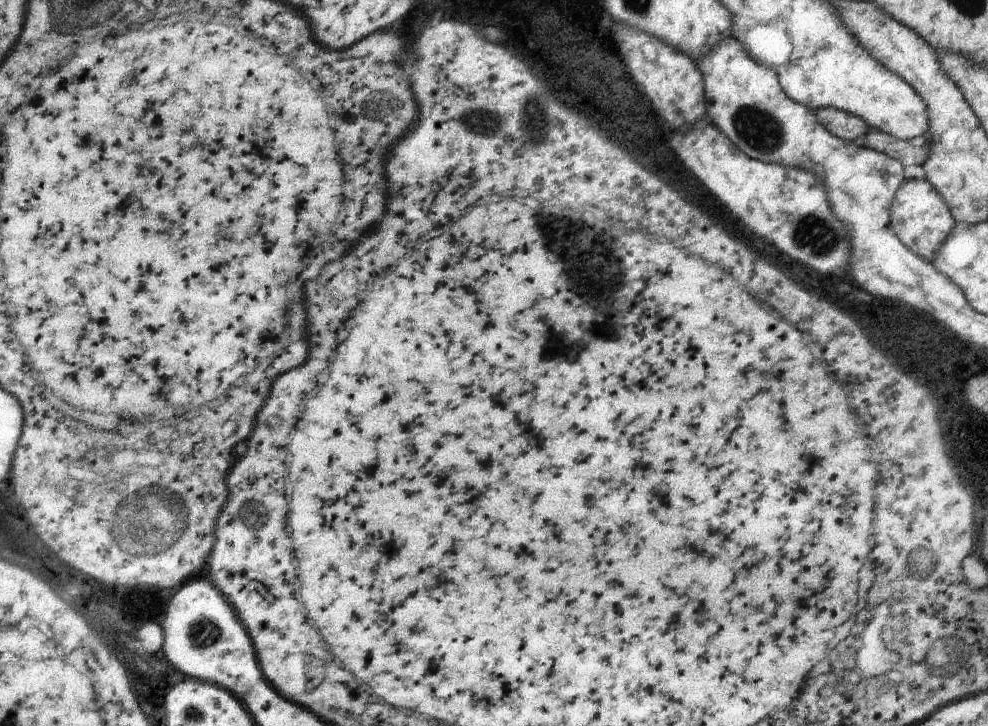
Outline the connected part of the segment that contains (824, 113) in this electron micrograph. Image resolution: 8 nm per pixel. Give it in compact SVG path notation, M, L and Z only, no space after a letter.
M832 107L812 109L820 124L838 138L853 142L871 128L865 120Z

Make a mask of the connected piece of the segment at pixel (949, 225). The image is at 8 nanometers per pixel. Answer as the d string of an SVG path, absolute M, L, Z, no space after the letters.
M904 179L900 183L891 204L891 225L896 236L915 255L931 262L936 249L953 232L956 223L945 200L926 179Z

